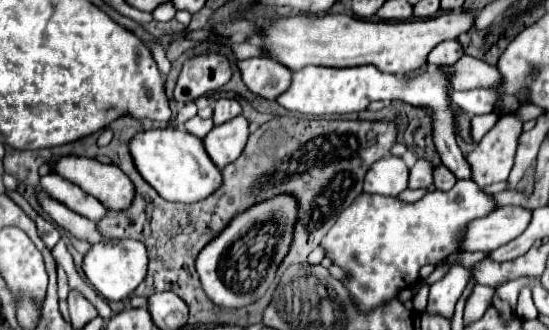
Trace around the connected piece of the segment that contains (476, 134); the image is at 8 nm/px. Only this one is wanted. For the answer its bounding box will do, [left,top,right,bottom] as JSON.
[471,113,499,143]

